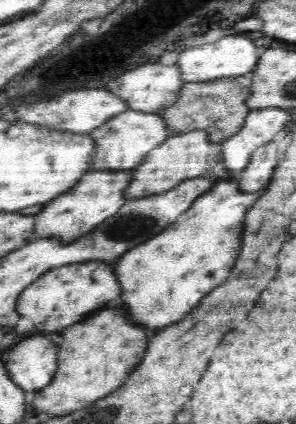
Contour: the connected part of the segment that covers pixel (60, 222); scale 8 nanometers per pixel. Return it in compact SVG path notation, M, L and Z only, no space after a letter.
M131 170L89 171L81 176L81 180L69 192L45 202L43 210L35 216L35 226L31 226L31 232L27 234L29 240L57 239L59 243L75 242L121 208L126 200L123 193L130 178Z

